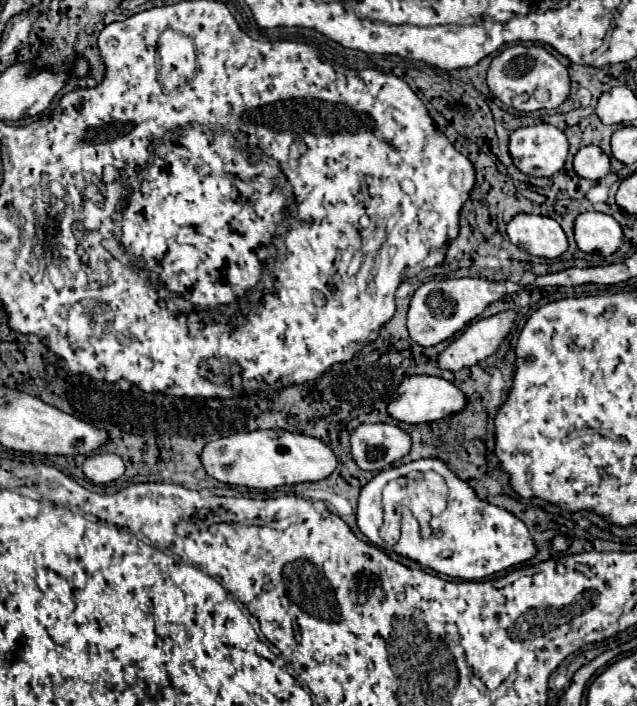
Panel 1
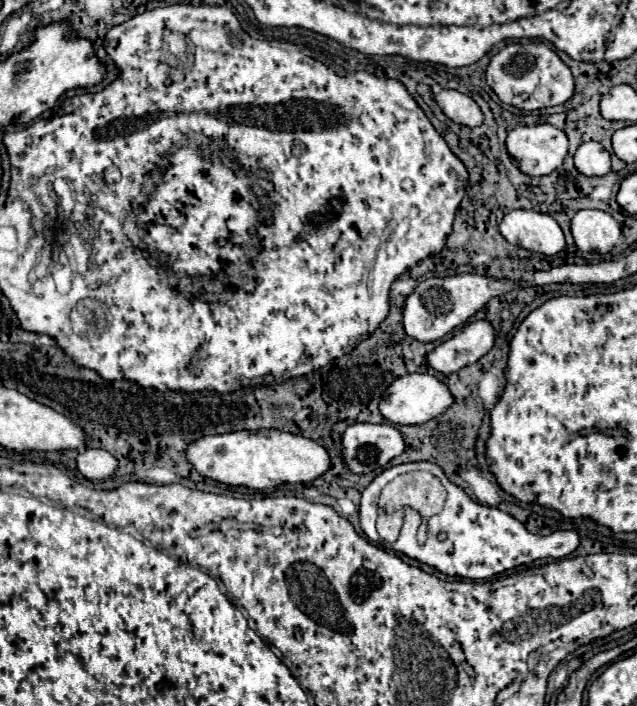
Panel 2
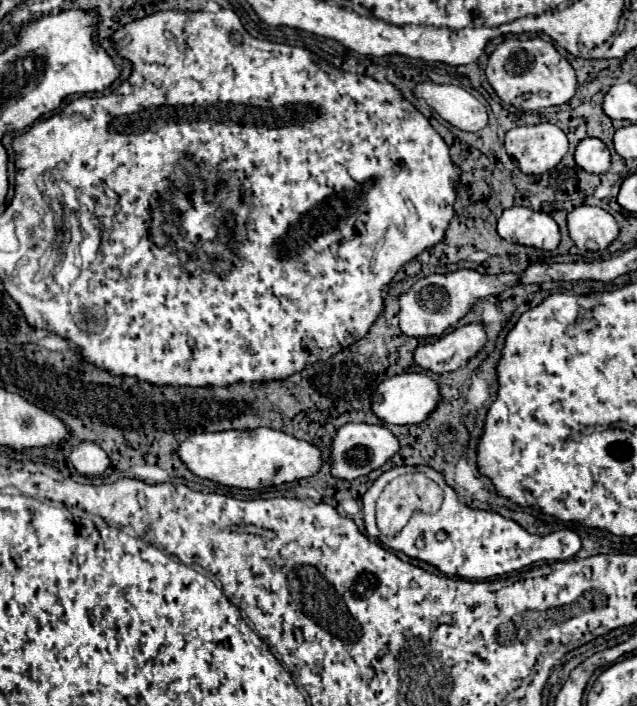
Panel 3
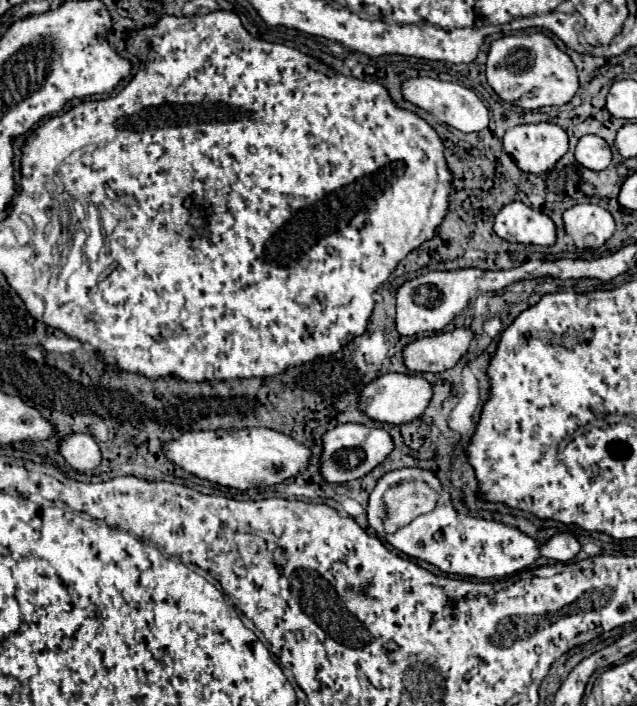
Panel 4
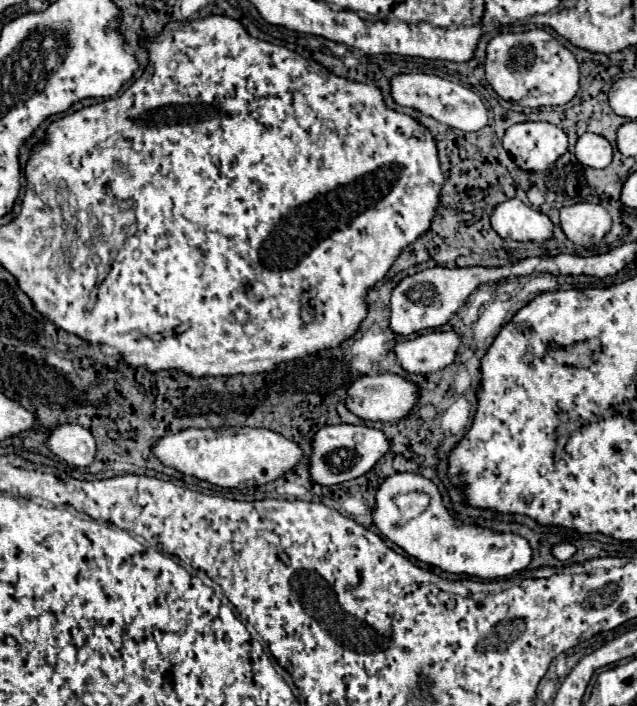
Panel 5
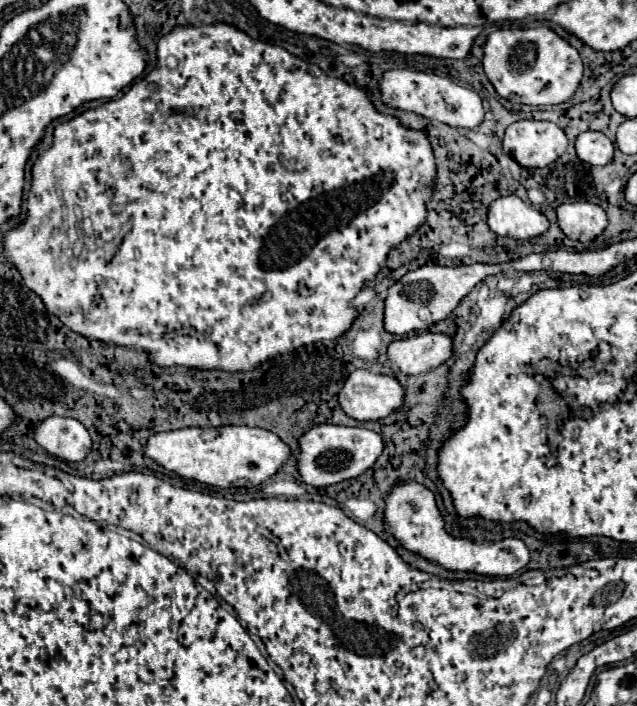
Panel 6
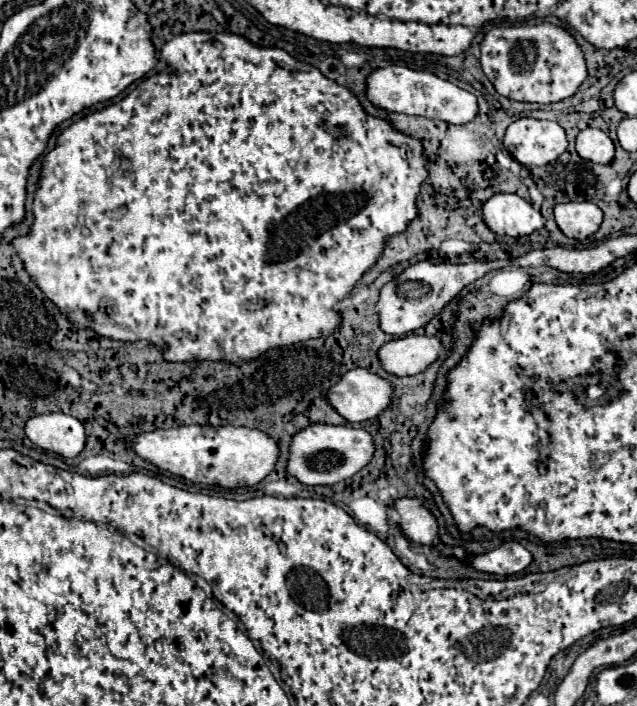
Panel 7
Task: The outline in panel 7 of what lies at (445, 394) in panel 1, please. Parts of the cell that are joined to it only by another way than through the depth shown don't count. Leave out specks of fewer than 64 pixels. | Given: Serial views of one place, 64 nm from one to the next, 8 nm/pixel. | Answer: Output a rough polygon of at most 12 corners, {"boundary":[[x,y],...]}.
{"boundary":[[364,368],[348,370],[326,394],[348,422],[390,406],[390,384]]}

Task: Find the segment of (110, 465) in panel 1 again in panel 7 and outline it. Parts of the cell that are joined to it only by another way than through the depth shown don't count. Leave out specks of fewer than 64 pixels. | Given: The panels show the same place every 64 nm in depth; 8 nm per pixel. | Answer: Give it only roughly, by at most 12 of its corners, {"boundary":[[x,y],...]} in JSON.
{"boundary":[[68,414],[30,416],[26,436],[40,448],[74,458],[84,426]]}

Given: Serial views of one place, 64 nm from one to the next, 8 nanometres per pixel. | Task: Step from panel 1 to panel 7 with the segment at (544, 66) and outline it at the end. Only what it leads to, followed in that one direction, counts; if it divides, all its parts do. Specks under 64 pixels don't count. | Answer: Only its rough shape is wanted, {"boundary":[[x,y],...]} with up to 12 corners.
{"boundary":[[558,24],[496,26],[480,64],[496,92],[552,104],[588,78]]}

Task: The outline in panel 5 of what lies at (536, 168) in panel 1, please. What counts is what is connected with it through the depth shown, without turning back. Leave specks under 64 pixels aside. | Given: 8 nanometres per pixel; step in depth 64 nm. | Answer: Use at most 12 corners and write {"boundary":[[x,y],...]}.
{"boundary":[[550,122],[514,124],[502,142],[530,172],[546,170],[568,150]]}

